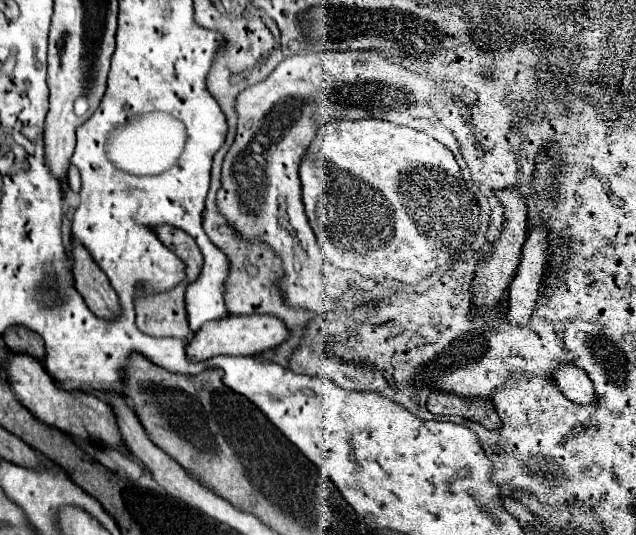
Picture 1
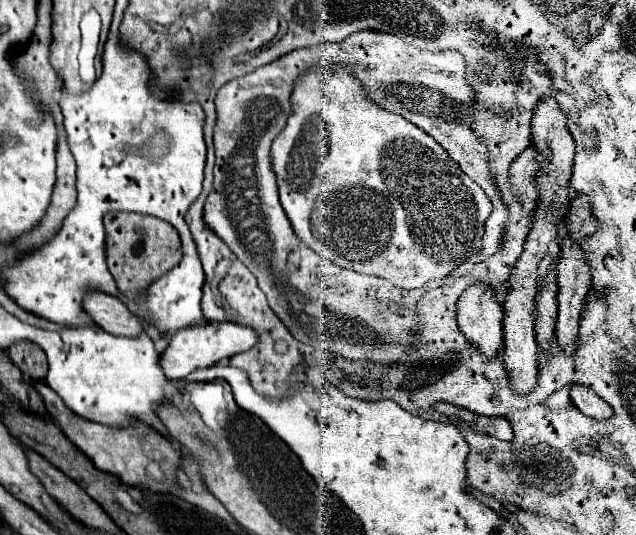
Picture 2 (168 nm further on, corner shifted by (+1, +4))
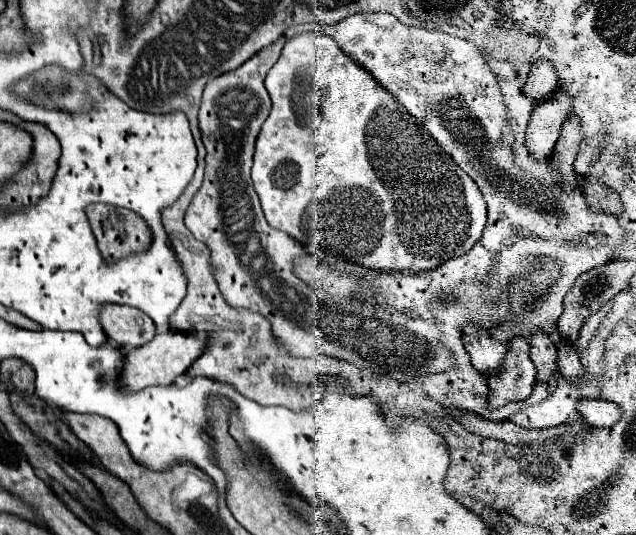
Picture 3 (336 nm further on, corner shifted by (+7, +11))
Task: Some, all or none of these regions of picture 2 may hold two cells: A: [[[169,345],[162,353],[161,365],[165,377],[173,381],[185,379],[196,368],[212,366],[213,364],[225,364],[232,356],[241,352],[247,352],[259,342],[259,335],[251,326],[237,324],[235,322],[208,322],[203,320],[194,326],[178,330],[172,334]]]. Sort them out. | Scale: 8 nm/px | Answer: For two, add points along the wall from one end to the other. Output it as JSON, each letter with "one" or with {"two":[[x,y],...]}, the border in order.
{"A":"one"}

